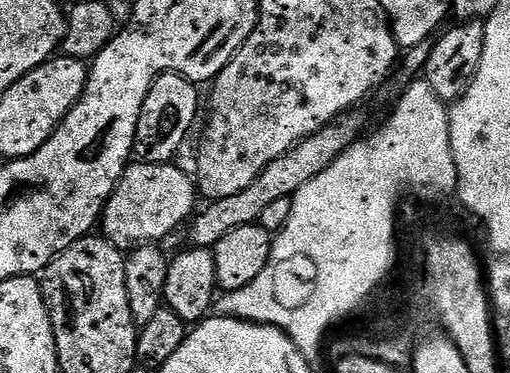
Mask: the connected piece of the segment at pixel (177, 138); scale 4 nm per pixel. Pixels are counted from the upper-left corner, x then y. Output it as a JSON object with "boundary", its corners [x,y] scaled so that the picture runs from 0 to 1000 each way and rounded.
{"boundary":[[[324,193],[298,220],[298,241],[290,241],[290,263],[282,263],[282,295],[275,295],[275,327],[267,327],[267,370],[263,373],[263,418],[282,440],[331,440],[341,416],[357,397],[365,362],[380,343],[380,319],[388,311],[388,247],[382,217],[361,209],[351,193]]]}

